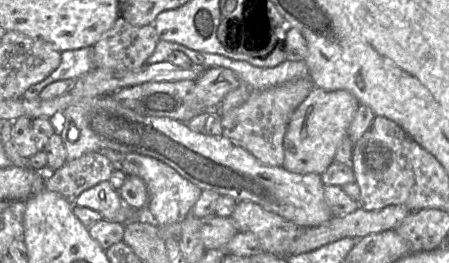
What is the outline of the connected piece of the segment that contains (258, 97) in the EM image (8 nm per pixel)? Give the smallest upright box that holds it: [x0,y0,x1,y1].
[221,77,313,166]

